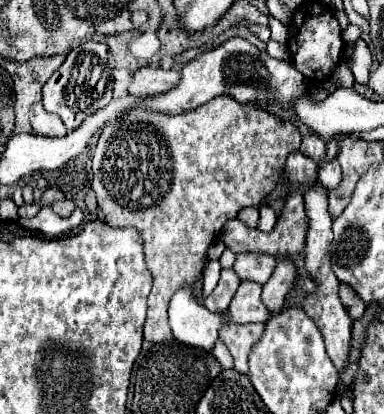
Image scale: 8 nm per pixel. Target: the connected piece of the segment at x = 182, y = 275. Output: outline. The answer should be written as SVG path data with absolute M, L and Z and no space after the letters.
M226 95L180 115L134 109L102 131L92 157L92 189L108 225L136 227L144 239L148 271L154 277L144 323L146 341L162 343L172 339L168 325L172 295L180 287L194 287L198 283L208 263L206 251L218 239L224 223L234 219L244 207L262 205L280 181L286 157L300 149L300 141L302 135L290 121L282 121L262 107L236 103L236 99L228 99Z

